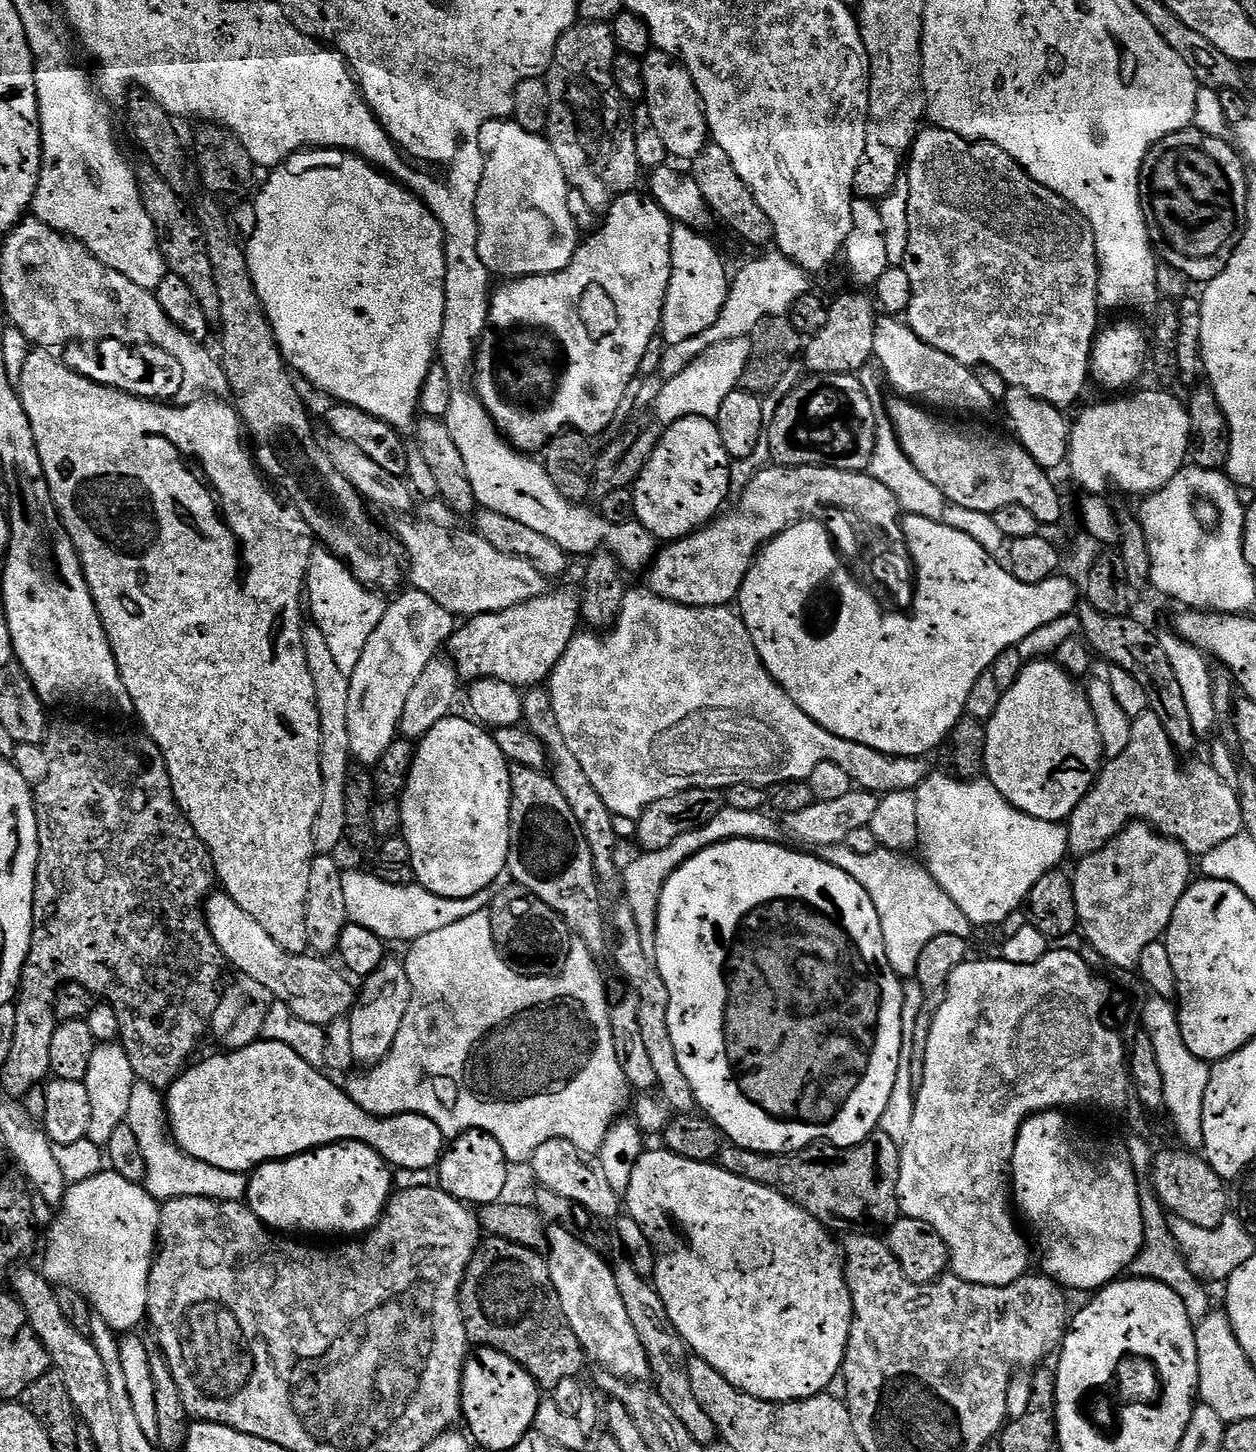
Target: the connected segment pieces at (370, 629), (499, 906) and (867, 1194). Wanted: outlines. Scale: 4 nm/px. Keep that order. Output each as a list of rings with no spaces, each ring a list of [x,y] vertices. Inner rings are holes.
[[[316,546],[312,549],[308,567],[306,604],[310,609],[311,623],[322,630],[322,634],[326,634],[326,642],[342,674],[351,676],[354,666],[358,666],[358,661],[362,658],[362,650],[366,650],[366,642],[370,642],[370,634],[374,634],[378,622],[382,622],[385,597],[362,586],[358,578],[354,578],[351,570],[329,548]]]
[[[511,887],[497,891],[487,909],[490,930],[500,957],[523,976],[560,975],[572,959],[574,937],[568,923],[557,912],[550,910],[542,898],[530,894],[530,890]]]
[[[877,1130],[863,1144],[855,1144],[853,1148],[837,1148],[835,1146],[813,1146],[803,1148],[801,1152],[783,1152],[781,1156],[772,1156],[769,1152],[755,1152],[735,1146],[725,1146],[720,1149],[718,1163],[720,1167],[725,1168],[730,1174],[738,1174],[738,1178],[746,1178],[750,1182],[758,1182],[778,1194],[782,1194],[790,1202],[794,1202],[802,1210],[806,1210],[819,1224],[823,1224],[829,1230],[836,1228],[848,1228],[844,1230],[864,1230],[867,1224],[884,1224],[891,1226],[895,1220],[899,1220],[902,1213],[900,1211],[900,1199],[898,1198],[898,1178],[900,1177],[900,1150],[901,1145],[894,1142],[894,1138],[886,1138],[883,1130]]]

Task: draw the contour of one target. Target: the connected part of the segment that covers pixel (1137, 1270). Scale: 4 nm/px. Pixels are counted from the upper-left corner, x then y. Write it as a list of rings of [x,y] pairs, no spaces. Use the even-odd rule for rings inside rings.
[[[1144,1170],[1136,1177],[1138,1194],[1140,1195],[1140,1209],[1142,1210],[1142,1222],[1144,1223],[1144,1247],[1134,1258],[1134,1262],[1128,1267],[1127,1275],[1138,1280],[1153,1280],[1162,1282],[1162,1286],[1170,1286],[1178,1298],[1186,1306],[1186,1314],[1190,1314],[1193,1325],[1202,1322],[1208,1312],[1213,1311],[1214,1304],[1208,1297],[1205,1281],[1200,1280],[1190,1270],[1186,1258],[1180,1253],[1178,1242],[1174,1234],[1168,1229],[1169,1213],[1166,1211],[1160,1199],[1156,1196],[1156,1187],[1152,1181],[1151,1171]]]

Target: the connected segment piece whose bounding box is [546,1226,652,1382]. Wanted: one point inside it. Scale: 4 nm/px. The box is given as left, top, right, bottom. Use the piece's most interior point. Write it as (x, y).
(587, 1287)

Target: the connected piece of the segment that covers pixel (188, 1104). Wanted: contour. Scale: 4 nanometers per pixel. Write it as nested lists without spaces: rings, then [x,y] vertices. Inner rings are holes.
[[[261,1038],[256,1043],[246,1046],[242,1050],[220,1055],[224,1056],[208,1056],[201,1064],[193,1063],[191,1066],[185,1068],[184,1073],[166,1089],[170,1135],[183,1152],[190,1154],[190,1158],[198,1158],[198,1162],[206,1162],[210,1166],[218,1166],[218,1170],[230,1170],[231,1172],[248,1174],[259,1168],[260,1165],[267,1164],[269,1160],[289,1160],[290,1157],[301,1156],[303,1152],[310,1152],[313,1148],[324,1148],[327,1144],[342,1144],[345,1142],[370,1146],[388,1165],[396,1170],[432,1170],[439,1165],[440,1160],[444,1157],[446,1137],[442,1134],[442,1130],[438,1130],[438,1126],[434,1126],[434,1122],[430,1122],[430,1118],[426,1118],[422,1114],[375,1116],[366,1110],[362,1110],[362,1106],[358,1106],[358,1102],[351,1100],[347,1091],[341,1085],[339,1088],[331,1080],[331,1078],[333,1079],[331,1075],[325,1074],[321,1069],[310,1066],[310,1062],[302,1062],[302,1058],[298,1058],[298,1054],[294,1054],[294,1050],[290,1050],[290,1046],[282,1046],[282,1042],[274,1042],[273,1040]]]

